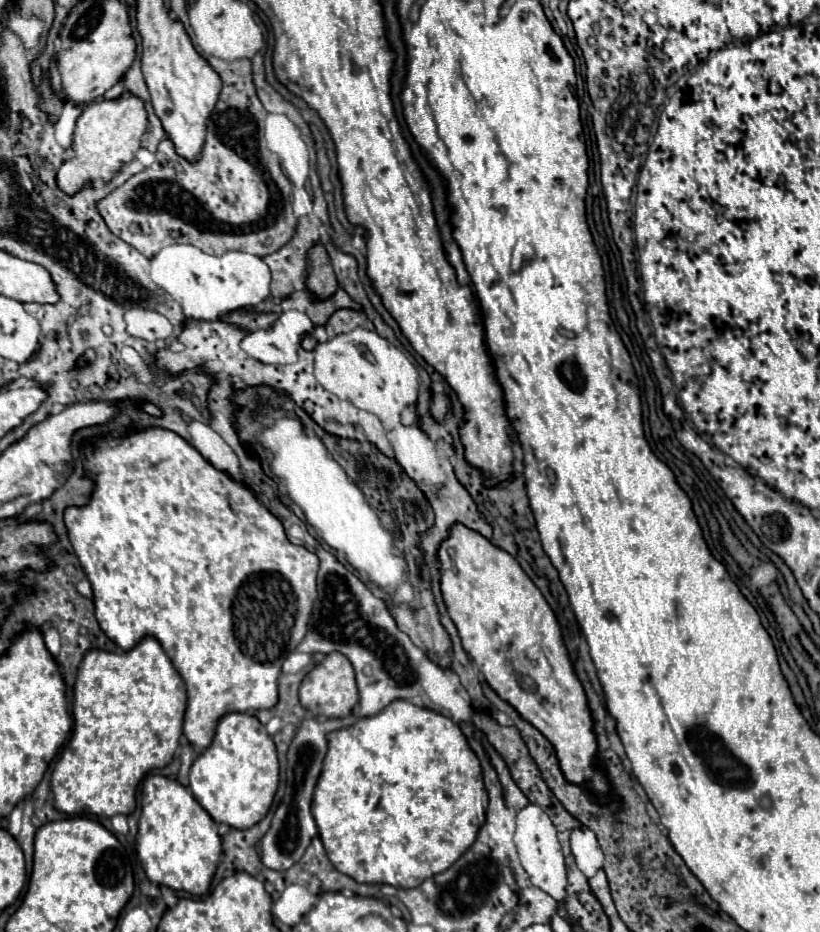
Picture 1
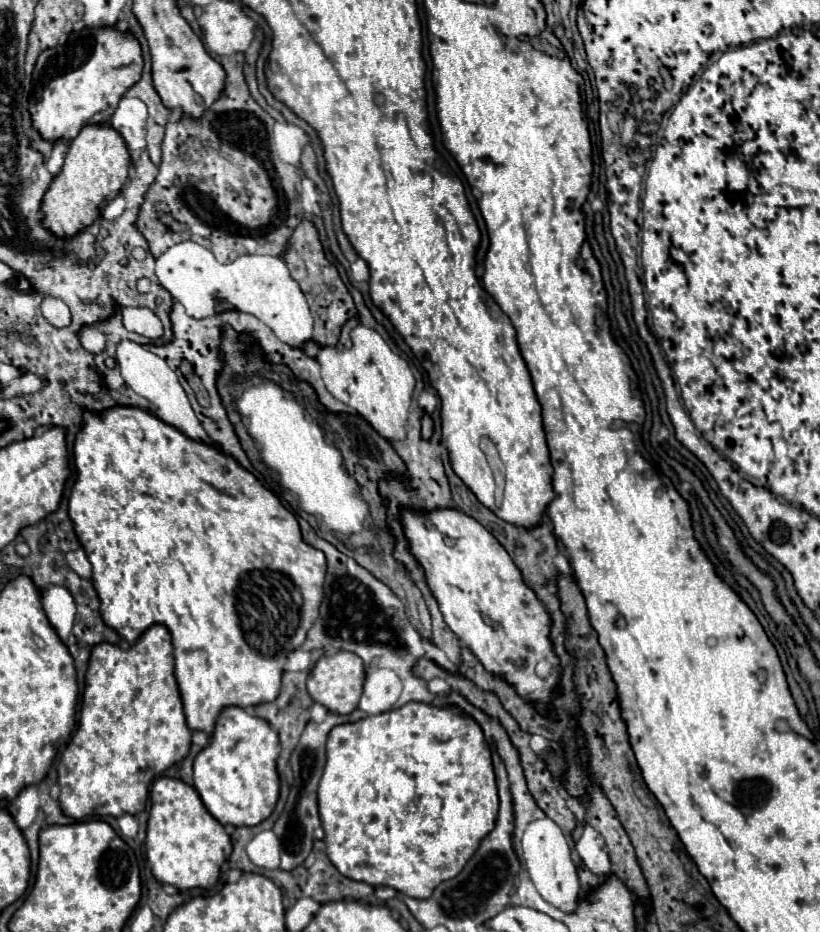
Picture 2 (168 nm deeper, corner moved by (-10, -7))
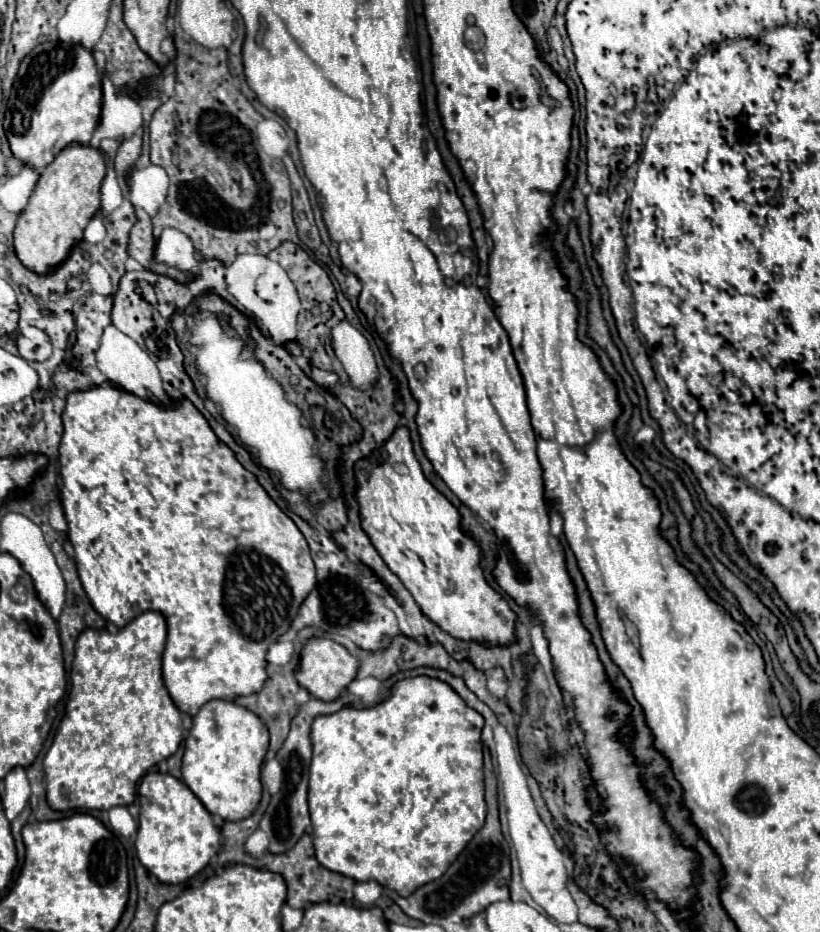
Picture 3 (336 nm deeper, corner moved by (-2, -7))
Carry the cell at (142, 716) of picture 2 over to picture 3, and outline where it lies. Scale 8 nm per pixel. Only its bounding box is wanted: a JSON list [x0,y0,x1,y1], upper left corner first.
[44,612,182,810]

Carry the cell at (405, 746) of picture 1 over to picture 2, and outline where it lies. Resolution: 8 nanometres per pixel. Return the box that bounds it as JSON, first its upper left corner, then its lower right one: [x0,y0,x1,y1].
[318,702,498,898]

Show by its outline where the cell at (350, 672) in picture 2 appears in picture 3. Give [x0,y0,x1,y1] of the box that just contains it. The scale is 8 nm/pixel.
[296,638,358,702]

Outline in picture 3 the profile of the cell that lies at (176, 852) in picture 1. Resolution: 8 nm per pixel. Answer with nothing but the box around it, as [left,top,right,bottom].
[136,772,220,884]

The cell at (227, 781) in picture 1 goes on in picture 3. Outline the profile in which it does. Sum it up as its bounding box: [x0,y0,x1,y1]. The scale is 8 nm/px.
[182,700,268,822]

